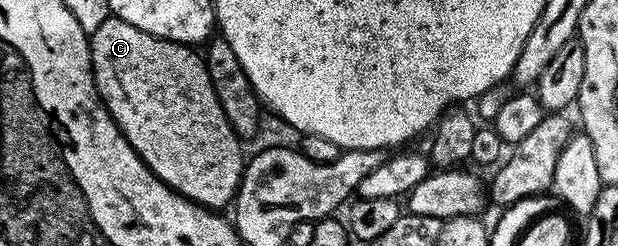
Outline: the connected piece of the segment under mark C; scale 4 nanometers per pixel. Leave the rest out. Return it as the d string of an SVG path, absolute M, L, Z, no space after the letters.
M110 17L103 21L102 25L88 36L88 41L89 61L93 65L93 82L97 85L97 93L101 97L101 102L109 111L110 117L116 121L119 130L125 134L127 141L135 149L135 153L149 166L149 171L155 173L155 177L162 179L171 190L178 191L183 198L191 200L192 203L210 209L225 209L221 208L225 206L228 208L237 198L237 189L241 185L241 175L245 171L247 155L241 152L242 140L238 139L237 134L231 129L231 125L219 105L219 97L211 85L211 77L205 68L204 58L198 52L196 55L193 52L196 50L192 46L166 39L157 39L151 33L143 33L143 29L135 29L135 25L127 25L127 21L116 17Z

